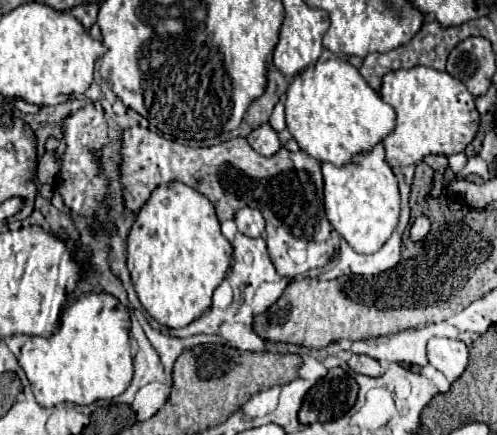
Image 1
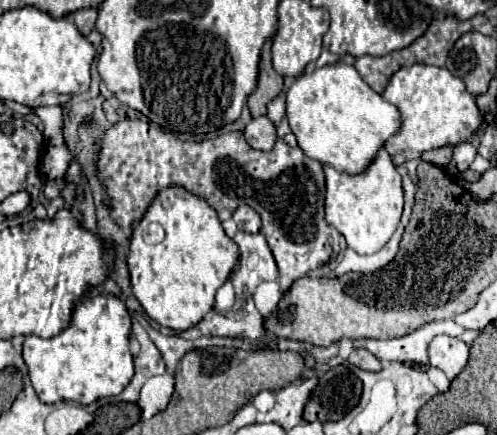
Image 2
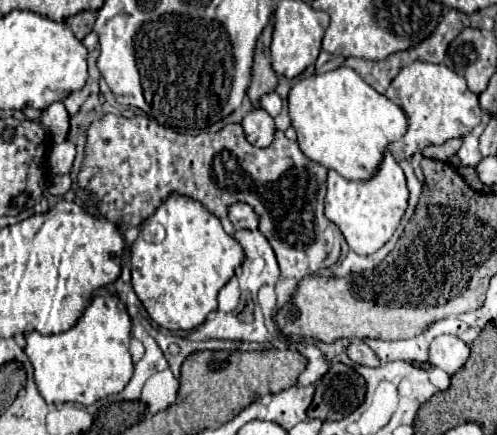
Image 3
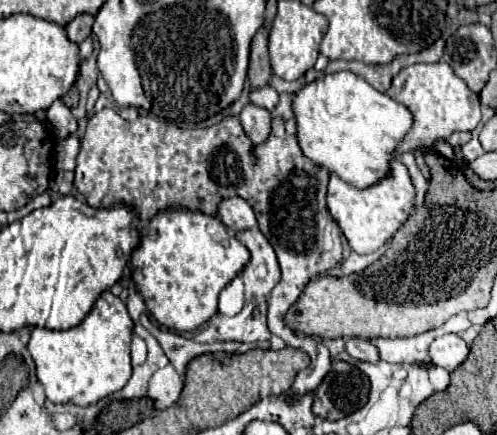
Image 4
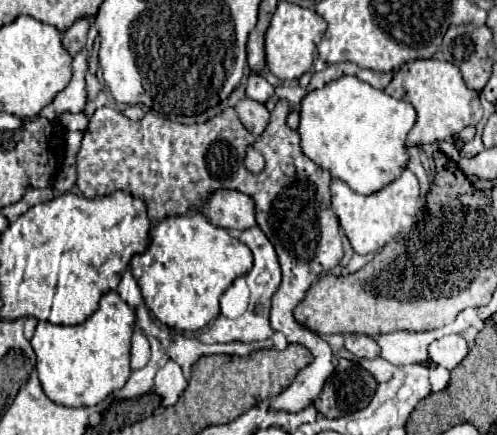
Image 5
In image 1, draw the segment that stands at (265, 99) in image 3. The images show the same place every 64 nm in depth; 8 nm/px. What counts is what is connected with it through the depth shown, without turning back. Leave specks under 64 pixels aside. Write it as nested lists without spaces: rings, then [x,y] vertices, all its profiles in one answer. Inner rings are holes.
[[[282,100],[274,106],[274,112],[272,112],[272,116],[270,116],[270,126],[272,126],[276,132],[280,132],[280,130],[286,128],[286,122],[284,122],[284,102],[282,102]]]

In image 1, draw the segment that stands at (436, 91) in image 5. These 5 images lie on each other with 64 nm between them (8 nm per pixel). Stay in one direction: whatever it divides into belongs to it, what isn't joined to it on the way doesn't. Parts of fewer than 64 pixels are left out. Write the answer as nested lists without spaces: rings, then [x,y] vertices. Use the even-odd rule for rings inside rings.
[[[414,66],[414,68],[408,68],[408,70],[390,72],[390,74],[384,76],[380,96],[382,96],[384,102],[394,106],[396,116],[398,116],[396,118],[396,130],[382,140],[382,144],[386,148],[386,162],[392,168],[402,168],[402,166],[416,164],[428,154],[450,156],[450,154],[462,152],[478,132],[480,114],[474,106],[474,96],[466,90],[466,86],[460,80],[452,78],[446,70],[440,72],[440,70],[434,70],[434,68],[428,68],[428,66]]]

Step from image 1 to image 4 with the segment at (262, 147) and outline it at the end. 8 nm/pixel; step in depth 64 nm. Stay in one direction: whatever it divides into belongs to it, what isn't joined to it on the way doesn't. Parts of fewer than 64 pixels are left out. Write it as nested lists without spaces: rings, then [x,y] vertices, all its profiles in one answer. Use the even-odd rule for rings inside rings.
[[[246,104],[240,112],[240,122],[242,122],[242,128],[244,132],[250,136],[250,140],[254,144],[262,144],[268,134],[270,134],[270,122],[272,122],[272,116],[266,108],[260,108],[256,104]]]

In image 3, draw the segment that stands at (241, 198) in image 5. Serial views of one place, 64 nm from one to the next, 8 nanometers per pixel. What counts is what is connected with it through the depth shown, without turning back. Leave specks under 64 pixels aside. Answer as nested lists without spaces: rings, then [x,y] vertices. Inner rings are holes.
[[[236,202],[228,206],[228,218],[234,224],[236,230],[256,230],[258,228],[258,216],[256,212],[244,204],[244,202]]]

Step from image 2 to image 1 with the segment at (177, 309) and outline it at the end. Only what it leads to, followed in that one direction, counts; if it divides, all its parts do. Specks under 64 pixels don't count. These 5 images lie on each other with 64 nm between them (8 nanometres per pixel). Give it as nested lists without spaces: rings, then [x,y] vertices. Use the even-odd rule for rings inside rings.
[[[182,182],[158,186],[138,212],[128,234],[128,270],[144,310],[166,328],[184,328],[212,306],[212,294],[232,264],[232,244],[222,236],[214,206],[206,196]]]

